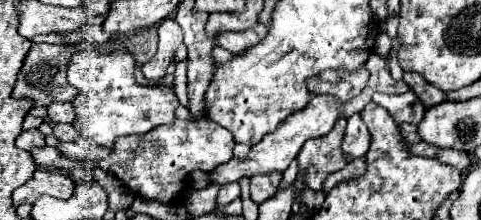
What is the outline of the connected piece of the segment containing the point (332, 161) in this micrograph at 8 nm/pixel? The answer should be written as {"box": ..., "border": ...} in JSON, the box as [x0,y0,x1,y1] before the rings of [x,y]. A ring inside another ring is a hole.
{"box":[299,118,347,190],"border":[[[339,118],[339,122],[335,122],[331,128],[331,134],[305,142],[303,150],[299,152],[299,168],[305,172],[305,182],[311,190],[321,190],[325,178],[331,172],[347,166],[347,158],[341,152],[345,124],[347,120]]]}

